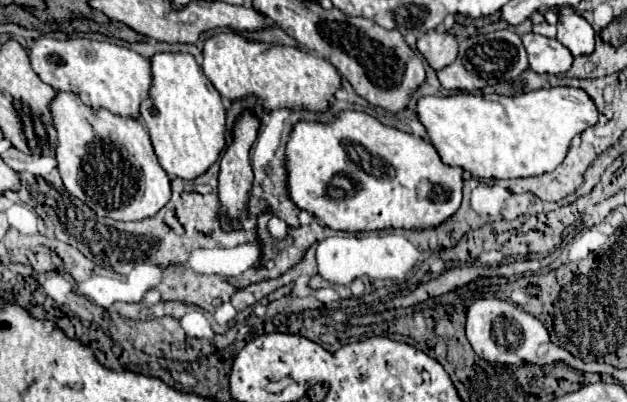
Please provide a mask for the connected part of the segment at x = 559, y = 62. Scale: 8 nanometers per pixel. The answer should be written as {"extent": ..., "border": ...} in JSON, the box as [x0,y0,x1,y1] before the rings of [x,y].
{"extent":[522,32,574,74],"border":[[[528,32],[522,36],[524,48],[530,58],[530,68],[538,74],[564,74],[570,70],[574,56],[558,40]]]}

